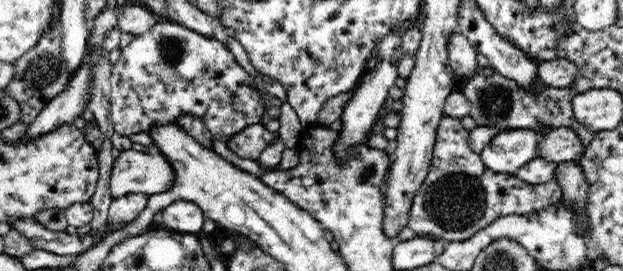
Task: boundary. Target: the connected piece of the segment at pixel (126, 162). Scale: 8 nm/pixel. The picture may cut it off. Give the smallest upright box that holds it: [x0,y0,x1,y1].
[110,148,175,199]

